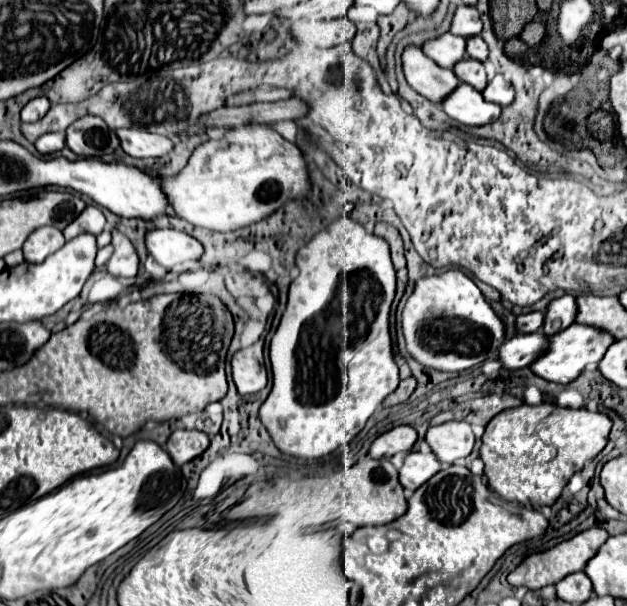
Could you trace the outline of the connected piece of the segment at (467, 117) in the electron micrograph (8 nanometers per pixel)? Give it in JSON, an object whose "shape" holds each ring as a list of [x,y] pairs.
{"shape":[[[459,83],[457,91],[445,99],[441,109],[463,125],[485,125],[501,115],[501,107],[497,103],[487,103],[477,89],[469,87],[469,83]]]}

